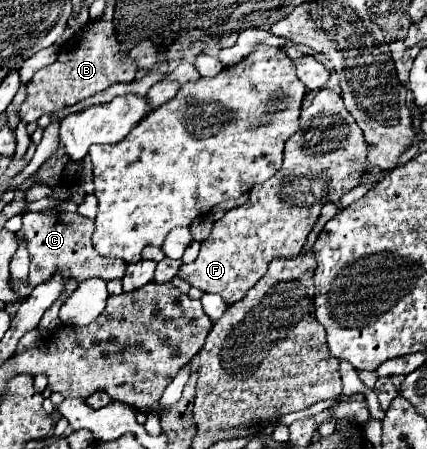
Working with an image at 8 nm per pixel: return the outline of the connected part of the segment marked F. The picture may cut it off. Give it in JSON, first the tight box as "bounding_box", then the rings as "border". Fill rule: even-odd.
{"bounding_box":[177,89,371,305],"border":[[[321,89],[311,101],[311,105],[301,111],[301,129],[285,143],[285,157],[281,169],[265,183],[255,185],[249,191],[247,203],[229,209],[219,221],[213,223],[211,235],[201,243],[199,257],[193,263],[181,265],[177,275],[185,279],[191,287],[197,287],[205,293],[221,295],[227,305],[239,301],[247,293],[247,289],[251,289],[267,273],[269,263],[273,259],[291,259],[301,253],[301,247],[305,245],[307,235],[325,203],[337,203],[347,191],[371,177],[367,159],[369,151],[371,145],[365,141],[361,127],[345,109],[341,95],[331,89]]]}

